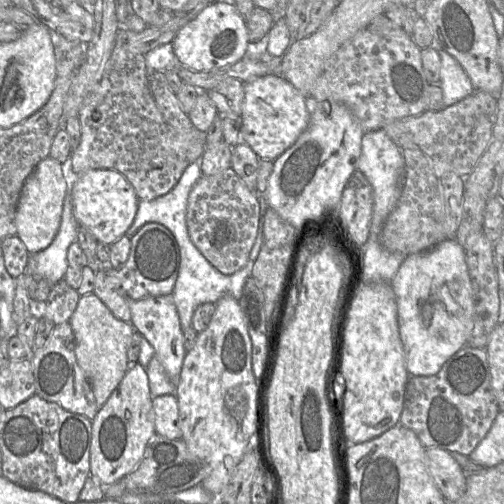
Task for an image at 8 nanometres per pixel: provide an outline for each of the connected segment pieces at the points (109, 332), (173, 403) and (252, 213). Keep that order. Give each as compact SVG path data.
M94 294L80 296L69 323L75 337L77 363L90 382L96 403L101 408L128 370L127 351L136 331L131 323L125 323L114 317Z
M176 395L155 397L152 400L152 404L156 434L170 440L182 439L183 434L180 428L179 407Z
M230 167L216 175L201 176L189 194L186 212L189 237L206 260L224 275L232 275L248 263L260 215L255 192Z

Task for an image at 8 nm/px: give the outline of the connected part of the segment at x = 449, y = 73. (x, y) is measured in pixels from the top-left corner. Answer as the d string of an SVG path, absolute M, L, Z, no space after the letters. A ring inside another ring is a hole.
M444 50L437 51L441 60L440 87L444 106L452 106L476 90L460 63Z

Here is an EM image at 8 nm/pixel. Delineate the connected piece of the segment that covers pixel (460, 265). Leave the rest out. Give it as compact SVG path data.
M449 238L427 251L406 256L390 285L396 296L399 332L409 375L436 375L456 352L467 345L473 329L473 288L464 247L455 238Z

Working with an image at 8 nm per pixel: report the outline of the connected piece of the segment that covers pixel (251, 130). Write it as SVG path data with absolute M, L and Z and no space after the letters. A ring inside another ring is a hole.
M266 75L244 82L244 101L242 105L240 141L250 146L260 159L275 161L305 131L310 122L307 97L291 83L278 75Z

